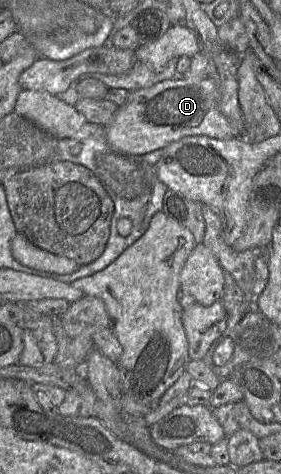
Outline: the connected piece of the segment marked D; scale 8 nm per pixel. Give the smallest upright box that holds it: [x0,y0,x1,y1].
[106,77,238,156]

